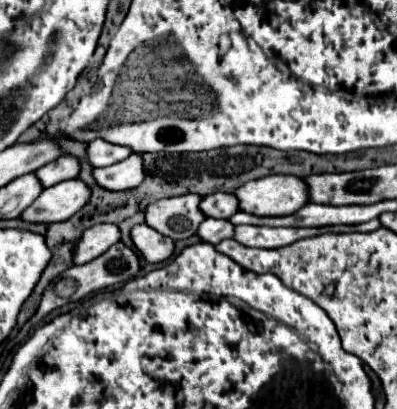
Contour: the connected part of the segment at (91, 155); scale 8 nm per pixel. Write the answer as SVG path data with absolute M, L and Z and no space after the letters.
M94 140L86 146L86 158L90 162L92 168L104 168L104 166L112 166L124 158L128 158L132 154L130 148L126 146L116 146L110 144L106 140Z

